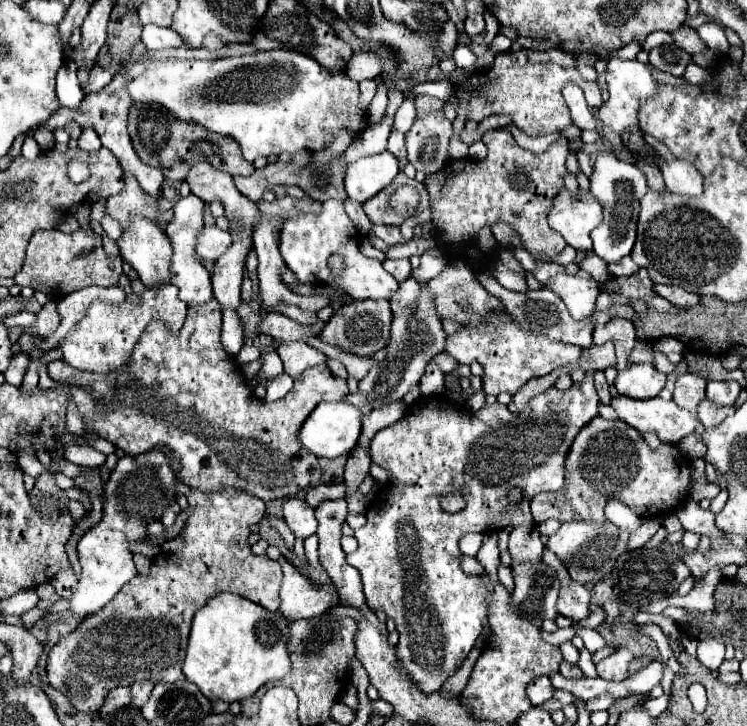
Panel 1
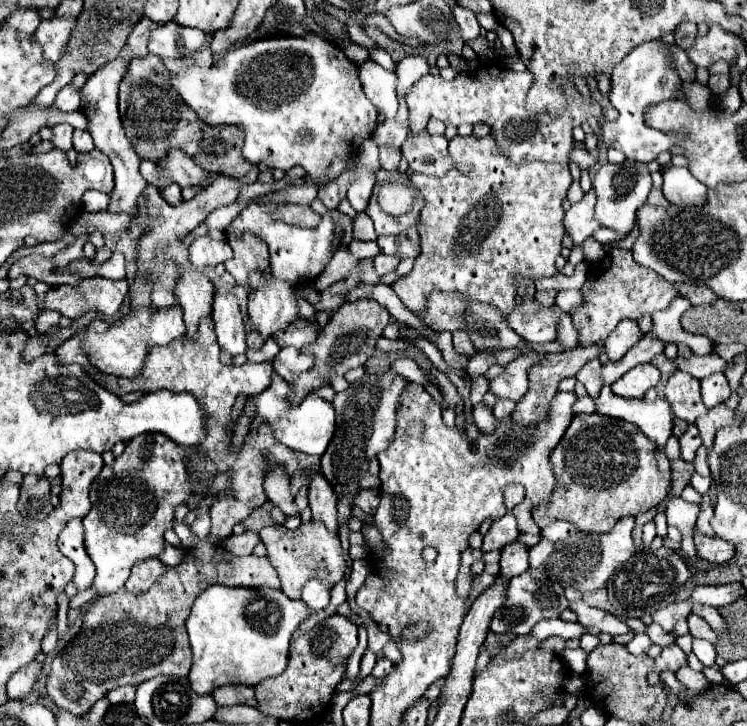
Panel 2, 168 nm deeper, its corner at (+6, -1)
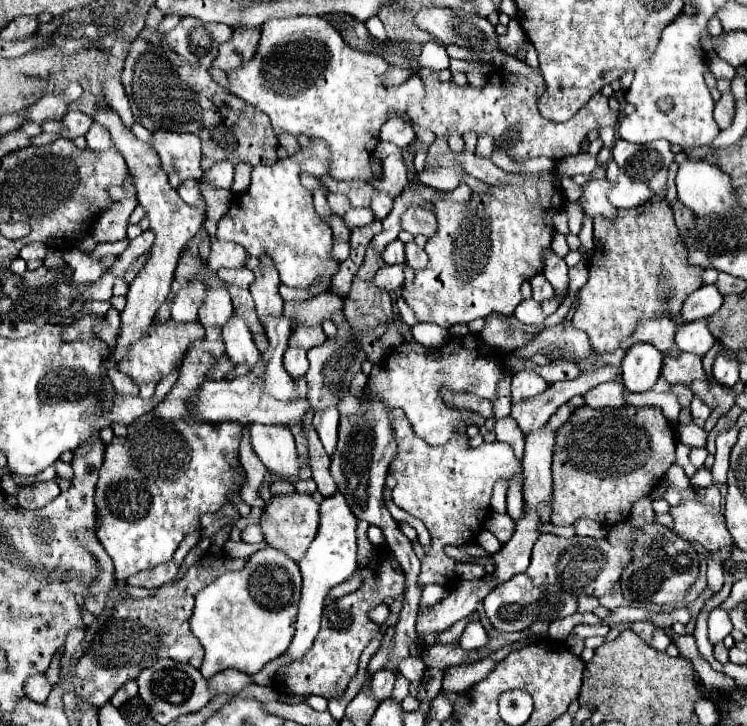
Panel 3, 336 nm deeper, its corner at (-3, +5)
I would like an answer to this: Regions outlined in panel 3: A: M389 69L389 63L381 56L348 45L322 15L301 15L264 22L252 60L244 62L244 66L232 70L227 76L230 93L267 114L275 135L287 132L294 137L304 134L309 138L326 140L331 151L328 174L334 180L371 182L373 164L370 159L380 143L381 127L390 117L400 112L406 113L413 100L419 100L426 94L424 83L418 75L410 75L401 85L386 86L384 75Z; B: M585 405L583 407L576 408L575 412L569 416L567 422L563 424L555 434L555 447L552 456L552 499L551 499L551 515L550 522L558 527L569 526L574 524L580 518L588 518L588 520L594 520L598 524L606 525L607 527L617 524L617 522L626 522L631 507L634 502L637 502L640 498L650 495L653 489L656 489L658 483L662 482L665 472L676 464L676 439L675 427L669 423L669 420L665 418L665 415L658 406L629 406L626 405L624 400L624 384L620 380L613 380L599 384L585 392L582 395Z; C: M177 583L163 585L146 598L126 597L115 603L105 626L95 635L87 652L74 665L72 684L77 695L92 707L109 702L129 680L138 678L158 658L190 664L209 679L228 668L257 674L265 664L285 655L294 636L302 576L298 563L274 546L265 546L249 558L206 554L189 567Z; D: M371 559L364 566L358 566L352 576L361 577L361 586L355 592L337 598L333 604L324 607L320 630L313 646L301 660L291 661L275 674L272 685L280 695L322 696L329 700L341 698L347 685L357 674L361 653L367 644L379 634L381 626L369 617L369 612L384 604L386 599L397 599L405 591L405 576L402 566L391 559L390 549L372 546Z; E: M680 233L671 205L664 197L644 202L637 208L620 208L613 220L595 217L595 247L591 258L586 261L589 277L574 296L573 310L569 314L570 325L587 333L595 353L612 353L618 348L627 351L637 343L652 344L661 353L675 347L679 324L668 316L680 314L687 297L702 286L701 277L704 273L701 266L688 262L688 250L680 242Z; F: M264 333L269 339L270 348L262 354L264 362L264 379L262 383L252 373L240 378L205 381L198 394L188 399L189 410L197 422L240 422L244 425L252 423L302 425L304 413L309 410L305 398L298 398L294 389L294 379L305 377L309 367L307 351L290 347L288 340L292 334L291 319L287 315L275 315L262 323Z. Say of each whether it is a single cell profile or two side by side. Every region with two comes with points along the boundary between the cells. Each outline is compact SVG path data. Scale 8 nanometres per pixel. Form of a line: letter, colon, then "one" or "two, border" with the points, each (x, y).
A: one
B: two, border (585, 405), (593, 408), (625, 405)
C: two, border (248, 558), (238, 569), (224, 571), (194, 598), (189, 629), (203, 651), (198, 668)
D: one
E: two, border (667, 317), (660, 315), (643, 320), (620, 342), (620, 347)
F: two, border (289, 346), (283, 352), (282, 367), (293, 379)

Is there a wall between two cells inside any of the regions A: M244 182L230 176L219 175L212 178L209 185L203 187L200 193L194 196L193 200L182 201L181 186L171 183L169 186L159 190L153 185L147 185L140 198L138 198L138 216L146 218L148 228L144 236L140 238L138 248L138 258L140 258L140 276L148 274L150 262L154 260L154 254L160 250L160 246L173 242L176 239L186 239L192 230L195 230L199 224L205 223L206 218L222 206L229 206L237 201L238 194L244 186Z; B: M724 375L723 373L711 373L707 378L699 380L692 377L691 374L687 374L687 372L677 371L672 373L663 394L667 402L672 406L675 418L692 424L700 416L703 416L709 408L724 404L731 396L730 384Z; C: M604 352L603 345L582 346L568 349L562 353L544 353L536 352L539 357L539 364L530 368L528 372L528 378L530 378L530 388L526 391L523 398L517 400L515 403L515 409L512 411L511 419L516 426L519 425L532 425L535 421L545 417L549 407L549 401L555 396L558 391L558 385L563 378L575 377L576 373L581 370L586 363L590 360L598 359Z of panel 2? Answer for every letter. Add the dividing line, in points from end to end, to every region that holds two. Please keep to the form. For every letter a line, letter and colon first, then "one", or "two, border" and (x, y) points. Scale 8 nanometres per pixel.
A: two, border (160, 190), (160, 194), (170, 204), (175, 205), (182, 201)
B: two, border (700, 380), (700, 395), (703, 404), (708, 409)
C: one

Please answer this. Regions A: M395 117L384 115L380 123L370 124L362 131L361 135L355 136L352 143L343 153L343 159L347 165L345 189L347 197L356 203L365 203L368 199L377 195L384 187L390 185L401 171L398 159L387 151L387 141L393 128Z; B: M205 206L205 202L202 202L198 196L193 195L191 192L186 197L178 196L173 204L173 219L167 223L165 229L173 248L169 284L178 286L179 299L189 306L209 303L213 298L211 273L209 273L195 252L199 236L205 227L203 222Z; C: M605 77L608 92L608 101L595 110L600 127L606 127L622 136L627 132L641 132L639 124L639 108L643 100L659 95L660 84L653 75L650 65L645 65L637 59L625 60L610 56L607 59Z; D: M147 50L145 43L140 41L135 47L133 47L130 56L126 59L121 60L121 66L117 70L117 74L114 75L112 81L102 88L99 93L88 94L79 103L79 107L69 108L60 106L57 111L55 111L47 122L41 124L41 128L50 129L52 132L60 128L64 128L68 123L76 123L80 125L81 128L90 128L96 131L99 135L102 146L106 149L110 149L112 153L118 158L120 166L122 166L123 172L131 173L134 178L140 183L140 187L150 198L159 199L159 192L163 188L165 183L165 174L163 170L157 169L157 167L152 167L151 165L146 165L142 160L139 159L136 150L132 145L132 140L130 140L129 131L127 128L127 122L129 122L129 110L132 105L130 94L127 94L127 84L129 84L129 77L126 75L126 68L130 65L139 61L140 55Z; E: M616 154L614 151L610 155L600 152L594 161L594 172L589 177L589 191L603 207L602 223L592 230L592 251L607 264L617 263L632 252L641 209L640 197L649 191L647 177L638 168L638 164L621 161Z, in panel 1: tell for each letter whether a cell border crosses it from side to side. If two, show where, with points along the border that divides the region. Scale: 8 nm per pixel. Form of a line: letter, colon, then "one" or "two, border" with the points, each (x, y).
A: two, border (386, 150), (363, 156), (347, 165)
B: one
C: one
D: one
E: one

